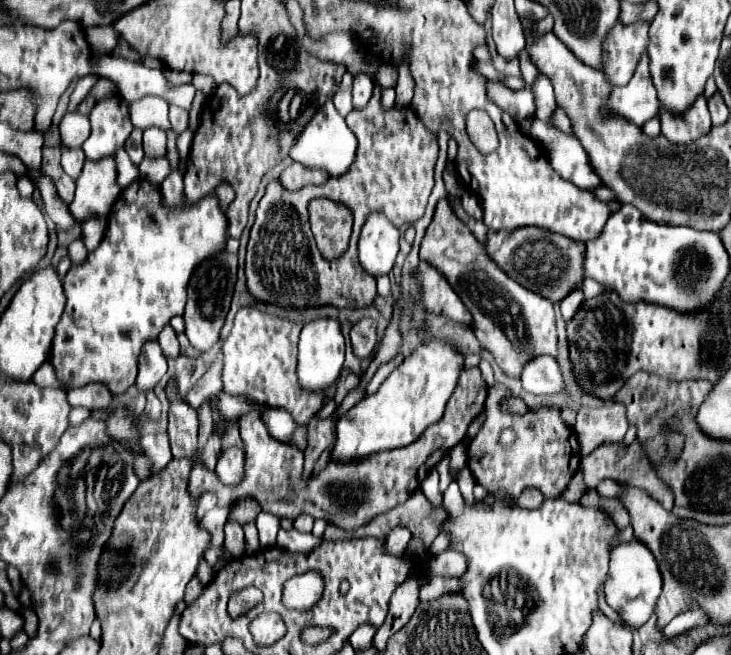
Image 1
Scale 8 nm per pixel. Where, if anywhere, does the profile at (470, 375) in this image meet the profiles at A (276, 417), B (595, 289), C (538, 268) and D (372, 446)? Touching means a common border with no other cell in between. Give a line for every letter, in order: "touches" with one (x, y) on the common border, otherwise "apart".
A: touches (269, 431)
B: apart
C: apart
D: touches (409, 443)

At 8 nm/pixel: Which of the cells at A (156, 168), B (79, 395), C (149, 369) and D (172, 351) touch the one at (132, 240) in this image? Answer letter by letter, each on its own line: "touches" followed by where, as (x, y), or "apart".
A: touches (151, 180)
B: touches (95, 381)
C: touches (138, 361)
D: touches (160, 331)

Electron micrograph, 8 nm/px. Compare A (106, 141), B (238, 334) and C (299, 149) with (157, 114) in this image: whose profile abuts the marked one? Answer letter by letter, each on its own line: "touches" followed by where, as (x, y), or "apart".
A: touches (130, 116)
B: apart
C: apart

